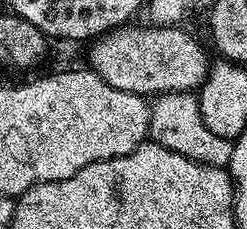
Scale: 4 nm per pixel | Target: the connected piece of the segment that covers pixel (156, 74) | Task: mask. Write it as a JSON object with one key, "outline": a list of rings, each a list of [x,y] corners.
{"outline":[[[122,26],[96,37],[89,52],[88,67],[115,90],[127,90],[136,96],[156,98],[163,92],[196,93],[207,78],[211,57],[205,48],[181,26]]]}

